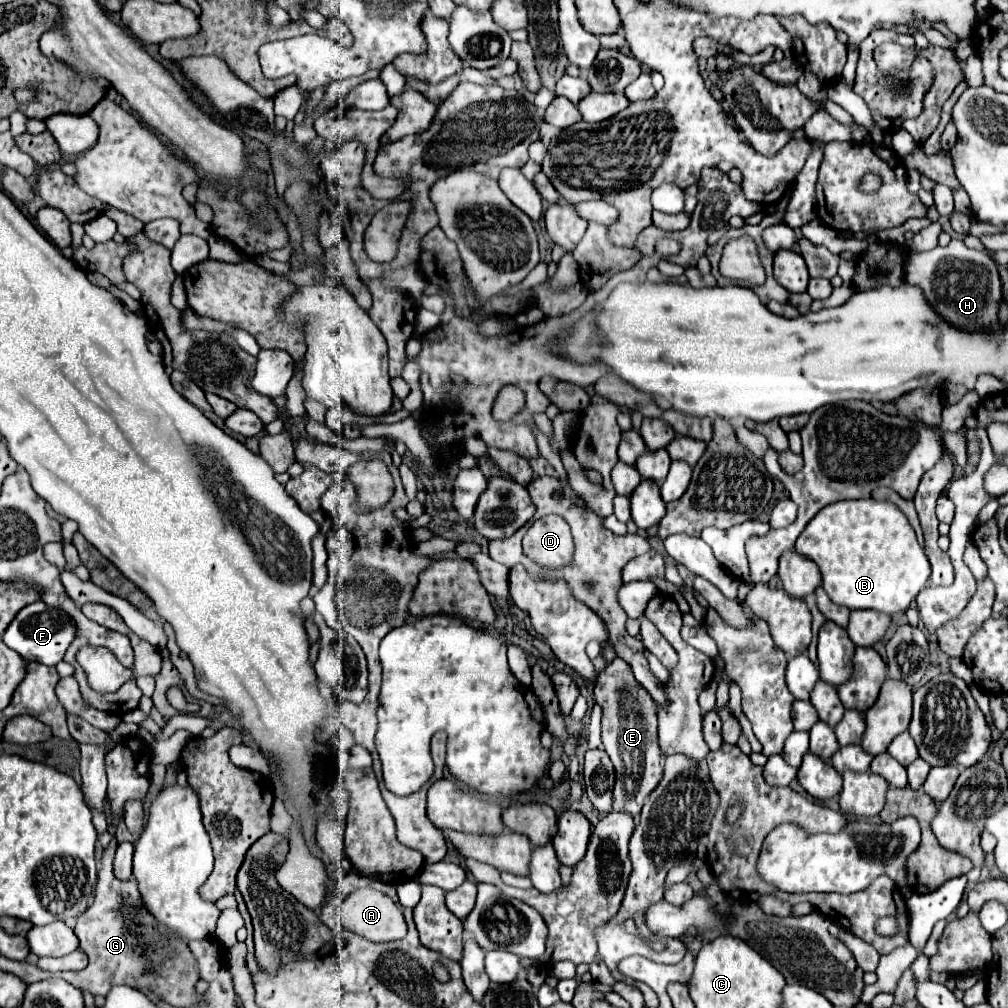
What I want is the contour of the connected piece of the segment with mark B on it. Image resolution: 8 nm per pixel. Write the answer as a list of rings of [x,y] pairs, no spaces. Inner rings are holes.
[[[873,498],[835,502],[817,512],[817,516],[801,532],[795,548],[819,566],[823,588],[831,600],[847,606],[849,610],[877,610],[889,616],[905,612],[929,580],[929,560],[915,538],[915,530],[909,526],[903,512],[891,502],[877,502]]]

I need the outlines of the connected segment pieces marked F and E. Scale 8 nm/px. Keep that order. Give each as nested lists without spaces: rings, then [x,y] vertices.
[[[39,600],[39,602],[25,606],[23,610],[19,610],[15,620],[5,630],[3,642],[11,650],[21,654],[25,660],[33,660],[33,662],[39,662],[45,666],[55,666],[63,660],[63,656],[65,656],[67,648],[71,646],[71,642],[75,640],[75,636],[77,636],[77,628],[75,628],[75,622],[71,620],[71,616],[67,616],[67,612],[63,612],[61,608],[51,608]]]
[[[611,662],[599,674],[595,702],[603,708],[603,746],[615,766],[613,810],[639,816],[647,796],[661,780],[661,750],[657,744],[657,704],[635,680],[627,662]]]

